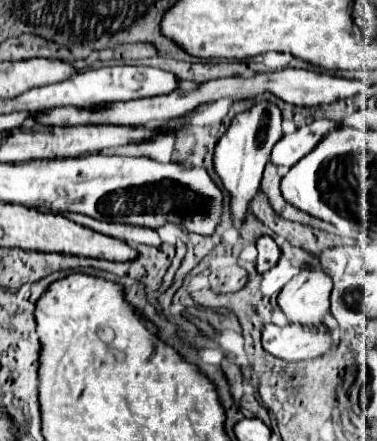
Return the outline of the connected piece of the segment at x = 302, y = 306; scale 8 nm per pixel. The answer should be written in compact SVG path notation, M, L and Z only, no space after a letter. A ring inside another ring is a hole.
M303 267L303 271L283 287L277 301L291 323L317 327L317 323L325 323L325 315L329 313L331 287L333 283L323 271Z

